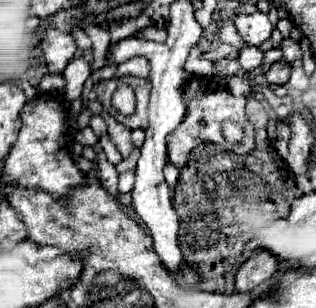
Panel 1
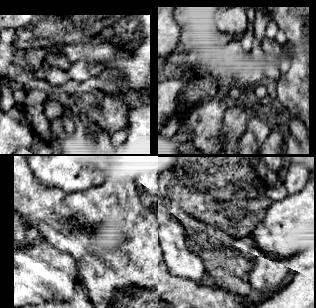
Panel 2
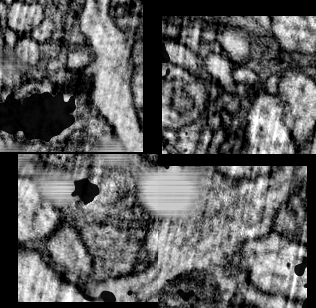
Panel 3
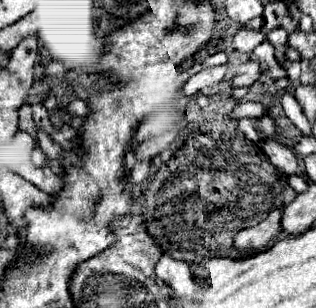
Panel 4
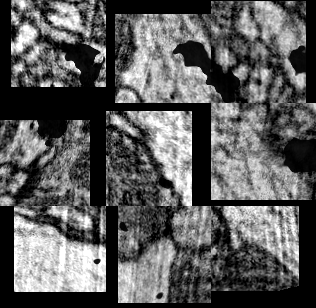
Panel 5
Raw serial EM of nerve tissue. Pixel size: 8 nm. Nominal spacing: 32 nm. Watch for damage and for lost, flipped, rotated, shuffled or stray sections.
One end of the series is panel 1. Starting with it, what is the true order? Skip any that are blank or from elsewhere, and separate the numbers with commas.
1, 3, 2, 4, 5

